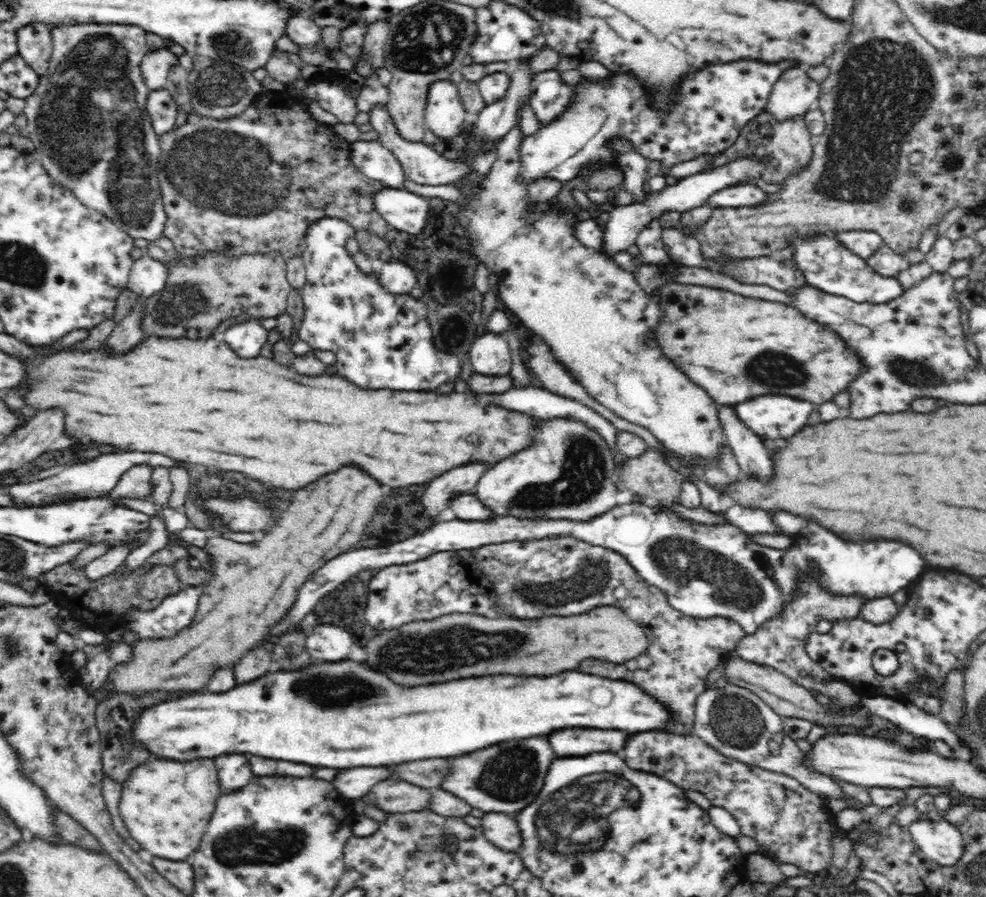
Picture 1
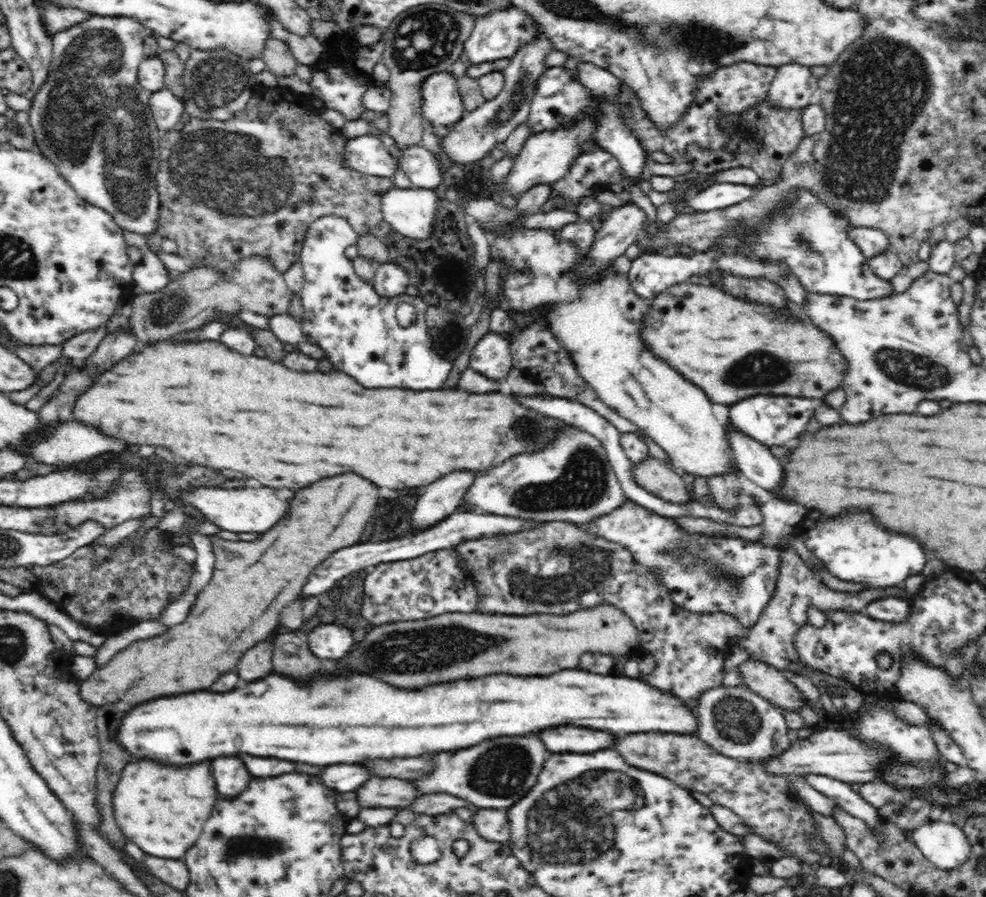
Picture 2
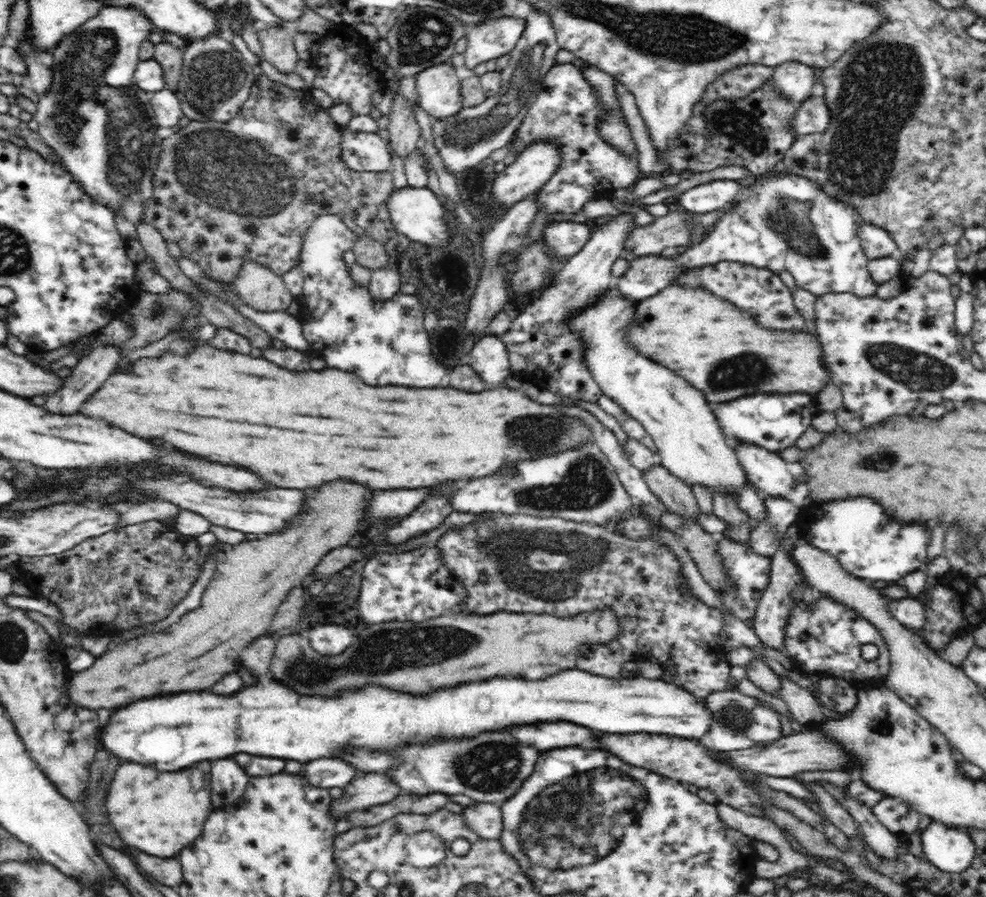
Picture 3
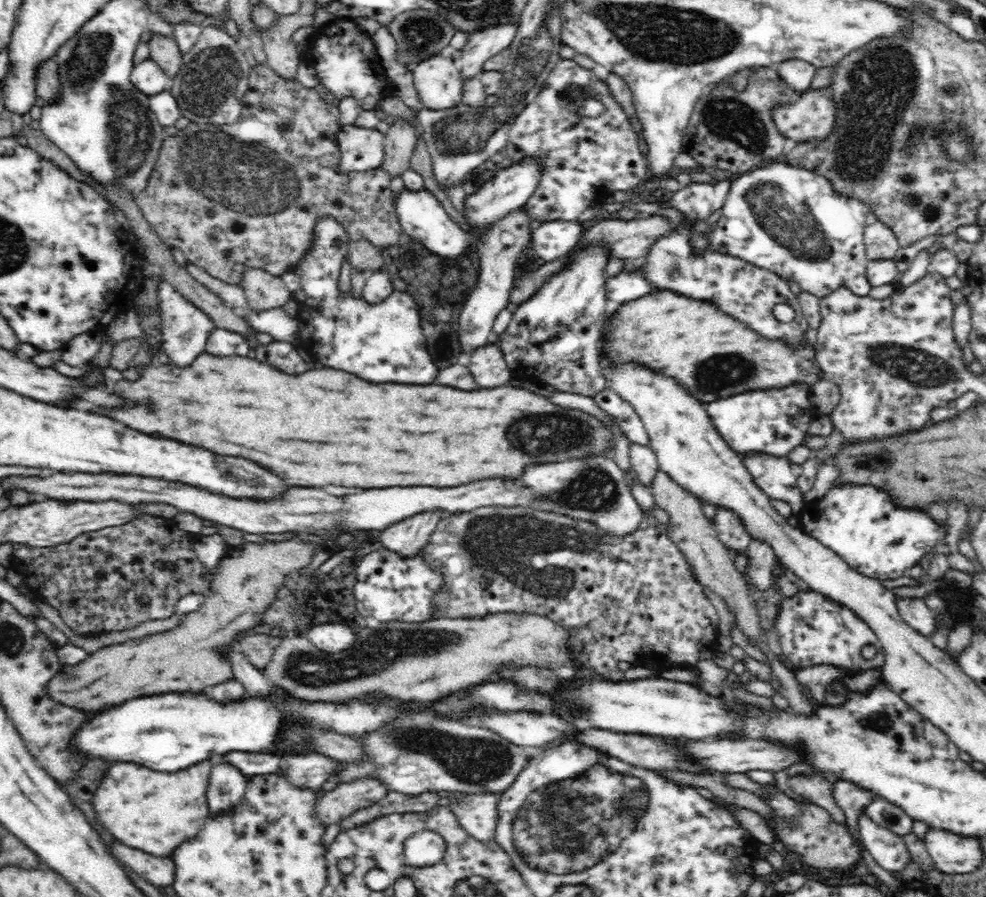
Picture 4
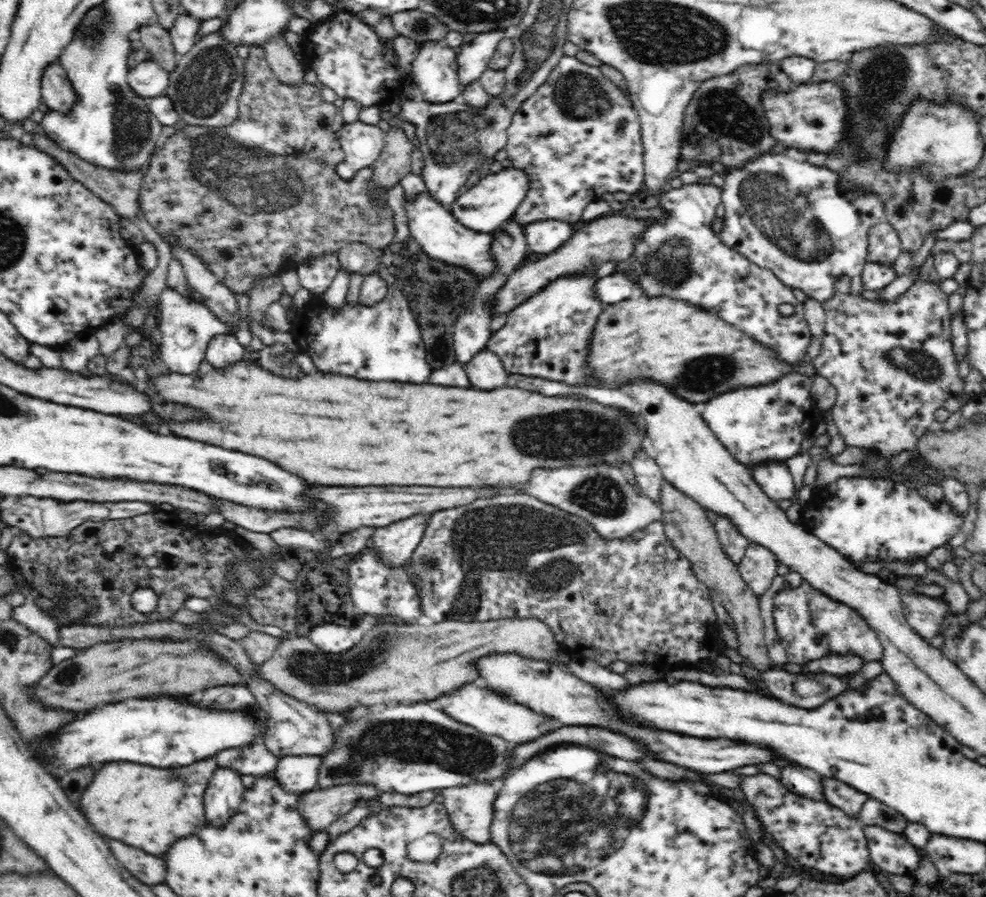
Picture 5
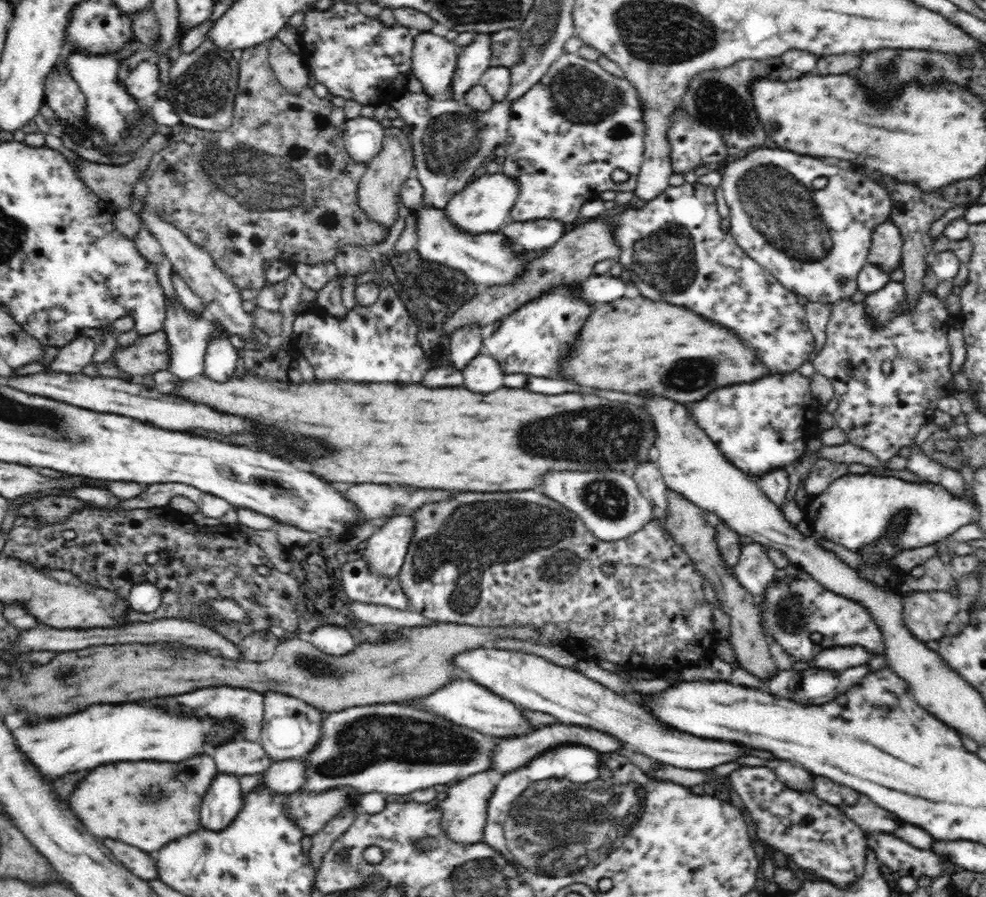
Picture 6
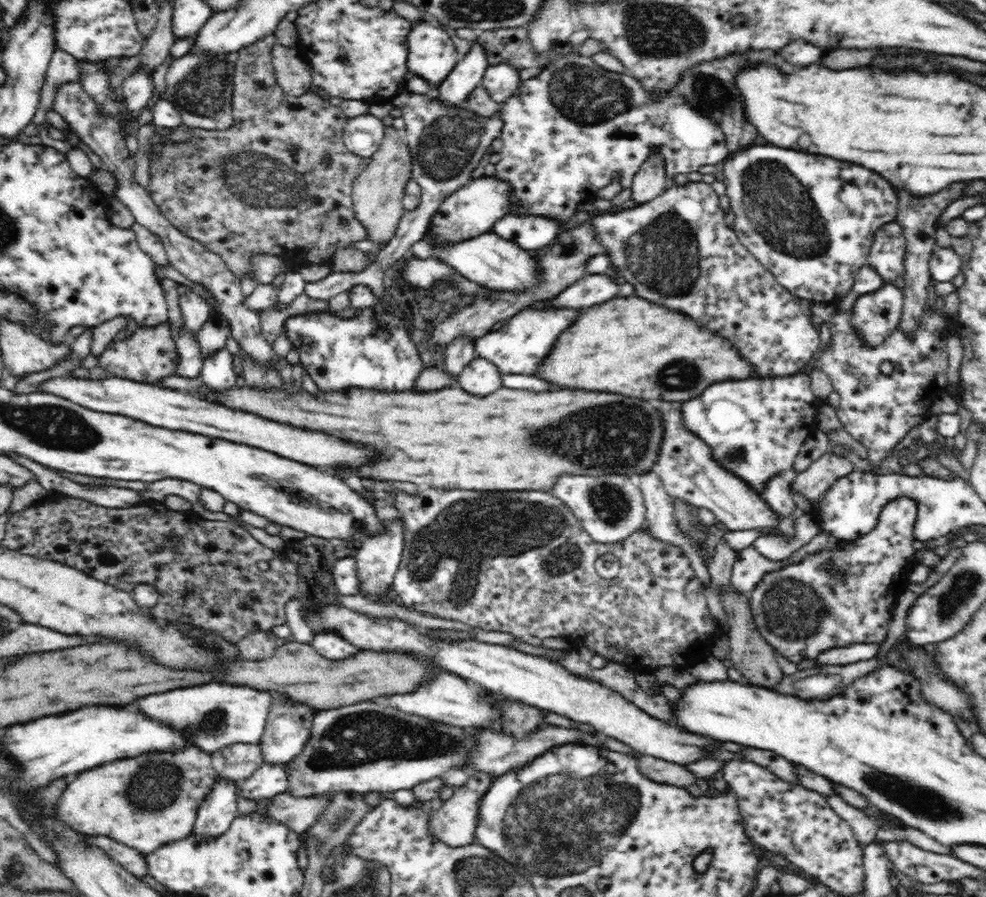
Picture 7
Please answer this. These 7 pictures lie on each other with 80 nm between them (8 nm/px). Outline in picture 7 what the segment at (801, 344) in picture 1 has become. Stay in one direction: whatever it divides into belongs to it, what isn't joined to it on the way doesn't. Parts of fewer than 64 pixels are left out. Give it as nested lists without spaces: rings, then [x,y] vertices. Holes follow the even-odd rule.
[[[618,296],[602,304],[596,304],[582,309],[580,314],[578,314],[578,320],[576,320],[572,326],[568,326],[568,328],[558,336],[558,340],[556,340],[556,344],[552,346],[550,354],[544,358],[544,364],[540,364],[538,368],[540,368],[538,374],[540,374],[542,378],[546,378],[548,382],[554,382],[554,384],[558,384],[558,386],[564,386],[564,388],[588,388],[588,390],[596,390],[596,392],[612,392],[646,400],[656,399],[680,403],[700,396],[700,394],[702,394],[710,384],[714,384],[714,382],[724,382],[724,380],[746,380],[746,378],[754,377],[752,376],[754,367],[746,364],[735,348],[726,346],[726,339],[722,338],[722,336],[708,332],[704,326],[698,326],[694,320],[690,320],[690,316],[684,316],[684,314],[680,314],[680,312],[676,312],[676,310],[668,310],[666,306],[660,306],[660,304],[652,304],[652,302],[638,296]]]

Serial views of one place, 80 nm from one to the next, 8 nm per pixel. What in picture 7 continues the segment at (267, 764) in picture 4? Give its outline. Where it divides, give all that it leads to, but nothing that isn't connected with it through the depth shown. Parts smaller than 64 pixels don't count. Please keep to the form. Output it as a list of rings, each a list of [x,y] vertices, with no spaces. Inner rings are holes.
[[[231,744],[212,751],[210,755],[213,767],[220,778],[235,783],[237,780],[248,778],[265,763],[258,744]]]

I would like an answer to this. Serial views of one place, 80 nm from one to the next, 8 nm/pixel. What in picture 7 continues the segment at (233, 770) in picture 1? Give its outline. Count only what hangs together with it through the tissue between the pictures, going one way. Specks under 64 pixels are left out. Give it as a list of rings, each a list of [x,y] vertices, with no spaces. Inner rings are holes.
[[[218,779],[199,806],[194,834],[200,837],[215,837],[226,832],[237,817],[238,793],[236,783],[228,779]]]

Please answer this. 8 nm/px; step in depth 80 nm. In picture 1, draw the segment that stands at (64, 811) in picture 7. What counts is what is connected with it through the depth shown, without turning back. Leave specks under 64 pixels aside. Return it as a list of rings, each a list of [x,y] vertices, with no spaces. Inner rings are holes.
[[[154,758],[128,772],[118,808],[126,828],[140,846],[158,858],[186,861],[198,850],[220,796],[214,760],[180,762]]]

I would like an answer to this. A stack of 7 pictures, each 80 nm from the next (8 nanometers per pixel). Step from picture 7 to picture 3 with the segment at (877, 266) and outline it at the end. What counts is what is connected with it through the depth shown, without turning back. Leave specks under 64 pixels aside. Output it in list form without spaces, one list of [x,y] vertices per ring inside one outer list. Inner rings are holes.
[[[863,223],[858,229],[858,239],[869,260],[885,256],[896,256],[897,244],[889,232],[875,224]]]

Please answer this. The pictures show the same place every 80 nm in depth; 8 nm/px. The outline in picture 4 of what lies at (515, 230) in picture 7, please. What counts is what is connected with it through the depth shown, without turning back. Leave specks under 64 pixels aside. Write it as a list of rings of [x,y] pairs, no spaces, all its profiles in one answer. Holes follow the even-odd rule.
[[[551,220],[532,228],[531,242],[539,261],[552,262],[566,258],[584,237],[578,221]]]

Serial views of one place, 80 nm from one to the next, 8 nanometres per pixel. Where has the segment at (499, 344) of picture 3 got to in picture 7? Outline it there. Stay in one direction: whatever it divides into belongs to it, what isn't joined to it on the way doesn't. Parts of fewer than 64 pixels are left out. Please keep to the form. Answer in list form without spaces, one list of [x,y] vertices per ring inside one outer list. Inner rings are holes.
[[[478,356],[466,365],[458,382],[466,392],[478,396],[488,396],[502,388],[502,376],[498,368],[490,360]]]

